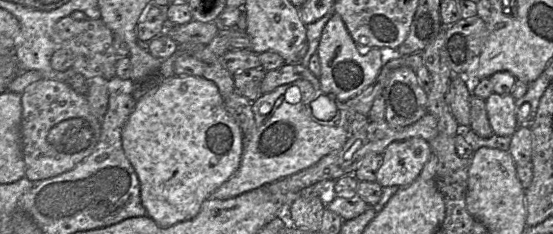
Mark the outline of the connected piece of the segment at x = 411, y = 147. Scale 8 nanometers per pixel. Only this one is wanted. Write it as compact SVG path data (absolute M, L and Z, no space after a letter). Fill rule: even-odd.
M421 137L390 143L382 154L377 182L382 187L410 185L432 154L428 141Z

